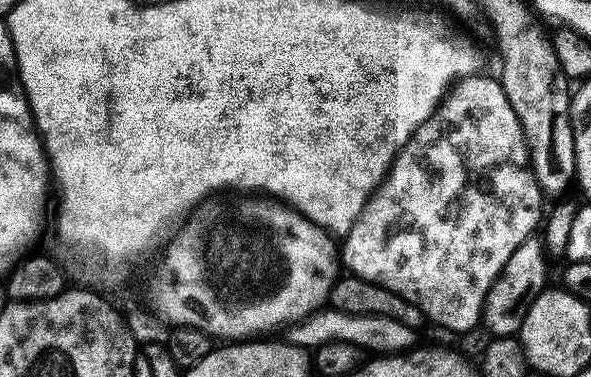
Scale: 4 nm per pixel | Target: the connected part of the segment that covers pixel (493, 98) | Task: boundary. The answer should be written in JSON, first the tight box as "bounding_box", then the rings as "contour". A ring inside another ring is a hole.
{"bounding_box":[342,75,541,335],"contour":[[[469,75],[459,78],[449,88],[444,95],[444,100],[436,106],[436,110],[414,130],[411,139],[400,148],[392,160],[392,167],[388,171],[388,176],[380,182],[375,193],[368,198],[364,204],[364,210],[360,213],[360,218],[352,225],[352,230],[347,233],[342,241],[342,259],[348,263],[349,274],[355,275],[362,281],[372,281],[375,285],[386,287],[402,299],[414,303],[424,312],[425,318],[436,325],[441,325],[444,329],[453,329],[456,335],[462,335],[467,329],[472,329],[475,325],[481,324],[484,312],[484,300],[502,267],[506,267],[506,259],[518,251],[518,247],[526,238],[533,236],[541,224],[540,217],[540,184],[536,182],[536,176],[532,173],[532,166],[528,155],[528,141],[524,138],[524,128],[512,104],[504,86],[500,84],[495,76],[476,77]]]}

